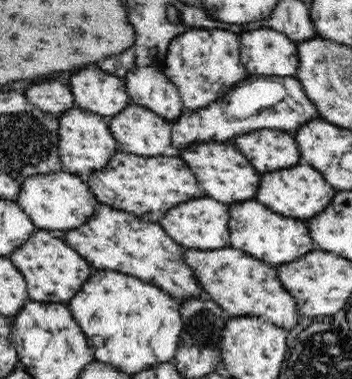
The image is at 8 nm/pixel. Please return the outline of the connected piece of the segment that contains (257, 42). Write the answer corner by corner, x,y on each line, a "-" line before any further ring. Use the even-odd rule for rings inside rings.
253,30
241,36
241,62
249,74
293,76
298,67
296,42
277,30

